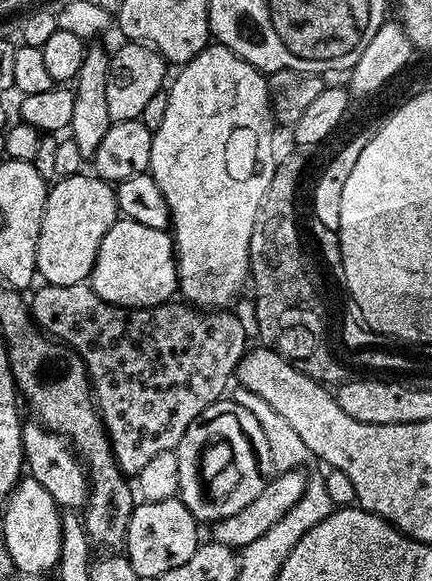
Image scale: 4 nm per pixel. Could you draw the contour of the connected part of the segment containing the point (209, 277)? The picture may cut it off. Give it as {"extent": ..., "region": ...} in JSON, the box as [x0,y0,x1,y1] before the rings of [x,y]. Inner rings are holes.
{"extent":[148,42,275,310],"region":[[[216,42],[180,65],[178,72],[167,88],[167,114],[163,114],[163,122],[153,134],[148,173],[163,190],[163,198],[167,198],[173,247],[178,254],[180,295],[189,296],[185,297],[188,303],[202,310],[221,310],[238,299],[240,288],[244,284],[246,287],[250,279],[251,234],[273,177],[275,164],[269,161],[269,135],[275,121],[269,106],[269,81],[266,73]]]}

